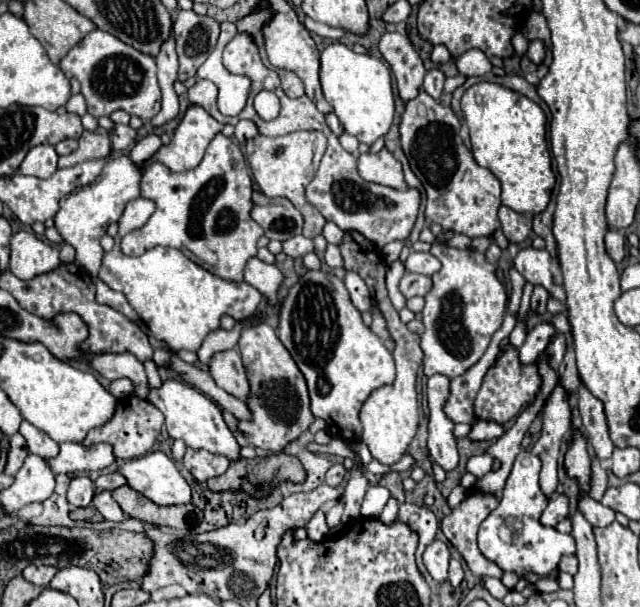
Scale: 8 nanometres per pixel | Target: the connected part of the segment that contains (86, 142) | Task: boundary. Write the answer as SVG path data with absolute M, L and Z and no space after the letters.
M86 130L82 136L80 136L80 146L76 152L68 154L68 156L62 156L58 160L58 168L68 168L68 166L74 166L74 164L80 164L80 162L86 162L86 160L92 160L92 158L102 158L110 152L110 138L106 134L100 134L100 132L90 132Z

